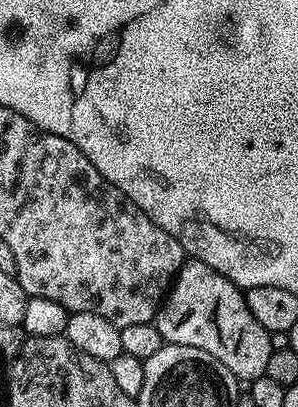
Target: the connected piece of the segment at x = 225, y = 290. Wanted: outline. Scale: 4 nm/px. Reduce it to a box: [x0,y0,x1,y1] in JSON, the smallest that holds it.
[156,258,274,382]

